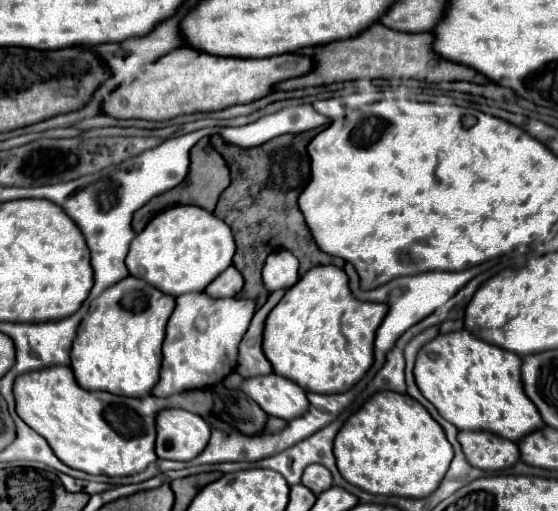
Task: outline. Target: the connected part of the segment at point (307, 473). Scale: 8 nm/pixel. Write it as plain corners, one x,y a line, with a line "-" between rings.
308,465
302,475
302,485
308,487
314,495
320,495
328,487
332,487
332,475
322,465

